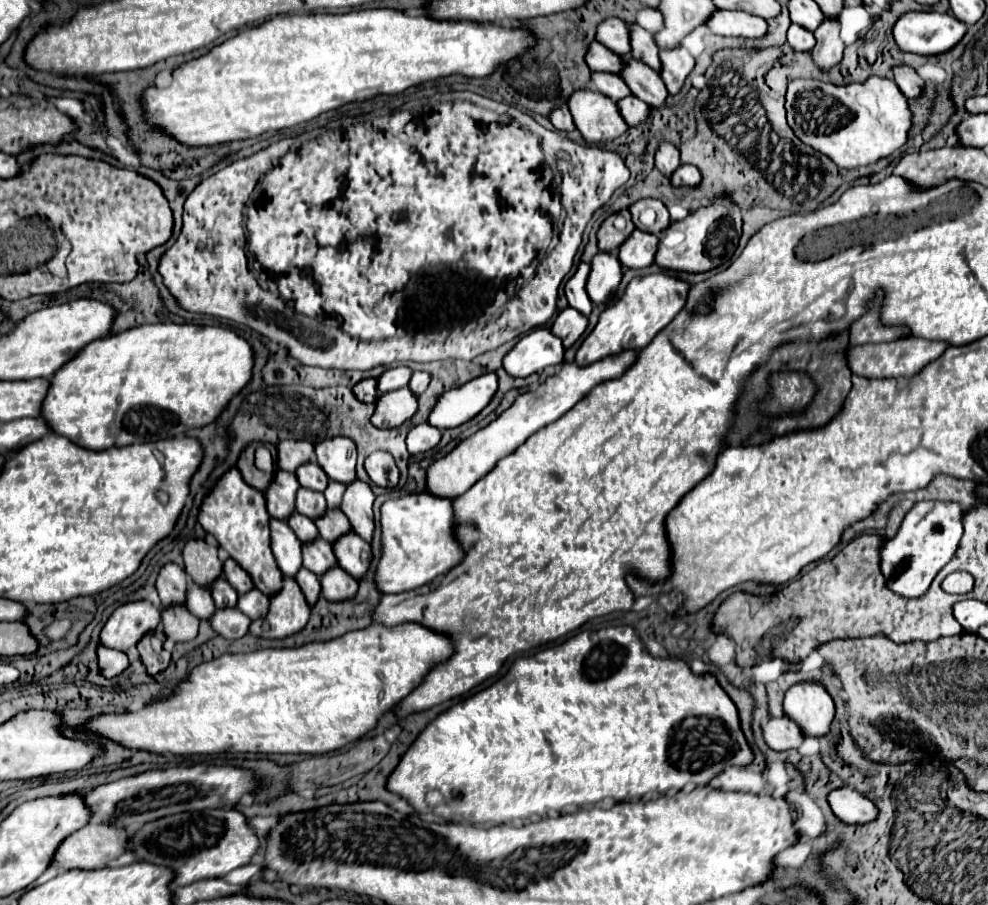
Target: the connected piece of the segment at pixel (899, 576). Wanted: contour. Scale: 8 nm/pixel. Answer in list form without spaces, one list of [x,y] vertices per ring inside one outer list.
[[[918,501],[904,515],[900,529],[894,537],[886,539],[880,547],[880,563],[886,585],[904,597],[924,595],[934,575],[952,559],[962,537],[962,519],[966,507],[946,501]]]

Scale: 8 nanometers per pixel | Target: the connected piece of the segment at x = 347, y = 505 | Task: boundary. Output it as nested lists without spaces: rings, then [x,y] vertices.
[[[354,481],[346,487],[346,493],[342,497],[342,513],[348,517],[352,529],[370,543],[372,533],[374,533],[373,514],[374,493],[368,483],[364,481]]]

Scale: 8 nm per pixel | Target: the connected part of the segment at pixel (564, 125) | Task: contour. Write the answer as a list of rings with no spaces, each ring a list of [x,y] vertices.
[[[566,105],[554,107],[554,111],[550,113],[550,121],[552,121],[552,125],[554,125],[556,129],[560,129],[560,131],[572,131],[572,129],[574,129],[572,115],[570,115],[570,111],[568,111]]]

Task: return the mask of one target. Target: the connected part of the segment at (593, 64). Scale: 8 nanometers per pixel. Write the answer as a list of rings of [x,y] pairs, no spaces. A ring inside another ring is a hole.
[[[594,41],[590,43],[590,51],[586,51],[586,63],[592,71],[608,71],[608,73],[620,73],[622,59],[618,59],[614,51],[604,47],[602,43]]]

